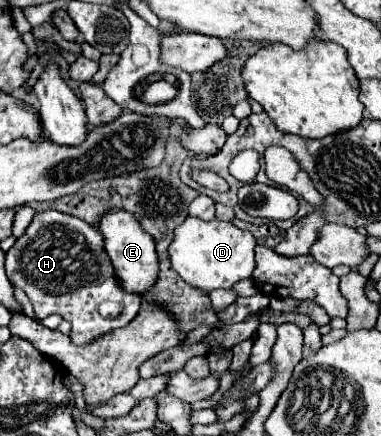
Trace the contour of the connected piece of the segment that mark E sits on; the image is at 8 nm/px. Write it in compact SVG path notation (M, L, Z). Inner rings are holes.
M113 210L113 214L105 214L105 218L101 218L99 232L105 238L105 250L111 258L121 288L131 294L147 294L155 286L159 276L159 260L153 238L149 238L149 234L145 234L141 226L137 226L133 214L125 214L125 210Z

